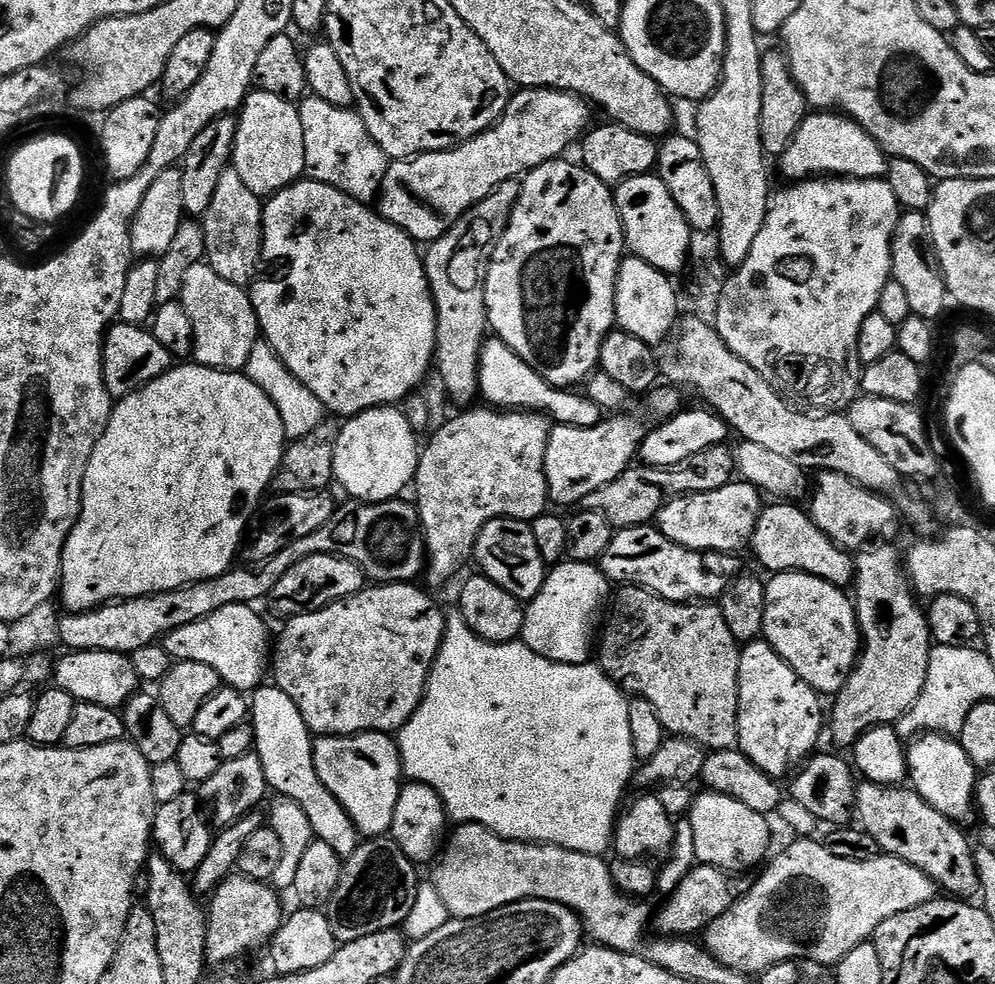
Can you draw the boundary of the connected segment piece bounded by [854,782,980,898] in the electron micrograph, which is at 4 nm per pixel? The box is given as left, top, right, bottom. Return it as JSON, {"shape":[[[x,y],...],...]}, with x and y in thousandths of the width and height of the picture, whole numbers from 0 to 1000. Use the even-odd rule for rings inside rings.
{"shape":[[[865,796],[860,802],[858,829],[863,840],[882,856],[885,867],[915,876],[915,880],[927,884],[927,888],[934,890],[948,905],[950,902],[953,905],[950,908],[973,913],[984,903],[981,868],[965,842],[968,840],[943,827],[943,823],[916,800]]]}

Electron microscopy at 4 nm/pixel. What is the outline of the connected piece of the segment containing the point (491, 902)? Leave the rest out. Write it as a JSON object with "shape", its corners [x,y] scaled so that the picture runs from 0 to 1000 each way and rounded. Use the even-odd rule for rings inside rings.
{"shape":[[[463,837],[451,847],[445,864],[437,877],[437,884],[432,894],[451,930],[459,935],[471,935],[484,932],[488,928],[513,921],[526,915],[548,915],[571,923],[582,931],[586,946],[596,960],[612,963],[618,967],[639,970],[647,959],[647,950],[653,947],[653,927],[650,918],[628,911],[615,892],[613,878],[607,870],[594,870],[577,864],[562,862],[556,858],[536,858],[525,854],[507,854],[488,843],[483,837]]]}

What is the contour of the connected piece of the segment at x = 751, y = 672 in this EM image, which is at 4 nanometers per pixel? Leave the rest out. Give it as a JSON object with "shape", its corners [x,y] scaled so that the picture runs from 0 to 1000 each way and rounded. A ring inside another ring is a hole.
{"shape":[[[765,648],[749,654],[744,660],[744,688],[742,689],[742,734],[740,735],[740,754],[762,783],[777,791],[791,790],[797,783],[803,782],[821,763],[824,743],[829,743],[830,728],[824,725],[826,708],[819,703],[795,677]]]}

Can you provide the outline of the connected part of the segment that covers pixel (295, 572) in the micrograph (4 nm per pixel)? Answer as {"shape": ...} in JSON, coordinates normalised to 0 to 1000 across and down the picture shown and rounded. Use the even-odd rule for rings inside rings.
{"shape":[[[316,563],[312,567],[304,567],[283,587],[279,587],[279,596],[271,600],[267,608],[267,615],[277,626],[292,628],[303,626],[309,622],[319,622],[322,618],[332,616],[341,610],[352,608],[356,604],[366,601],[368,586],[366,580],[356,571],[352,571],[343,565],[332,563]]]}

